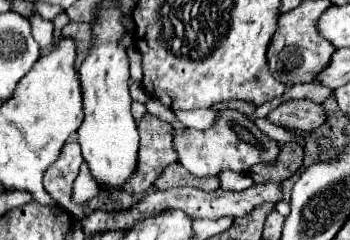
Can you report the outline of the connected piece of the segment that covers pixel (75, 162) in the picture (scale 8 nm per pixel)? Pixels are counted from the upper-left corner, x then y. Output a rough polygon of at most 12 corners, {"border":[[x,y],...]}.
{"border":[[72,138],[44,176],[52,200],[84,218],[86,206],[72,202],[72,184],[82,152]]}

